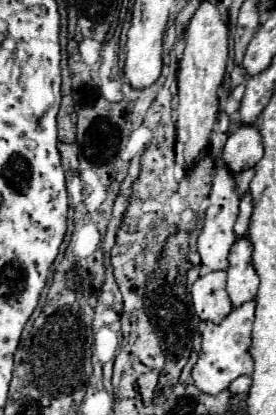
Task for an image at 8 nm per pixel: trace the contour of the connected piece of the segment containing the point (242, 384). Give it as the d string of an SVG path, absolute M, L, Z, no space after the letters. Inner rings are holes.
M247 375L237 377L237 379L229 385L229 391L231 391L231 393L237 393L237 395L245 395L247 389L251 389L251 377L247 377Z

